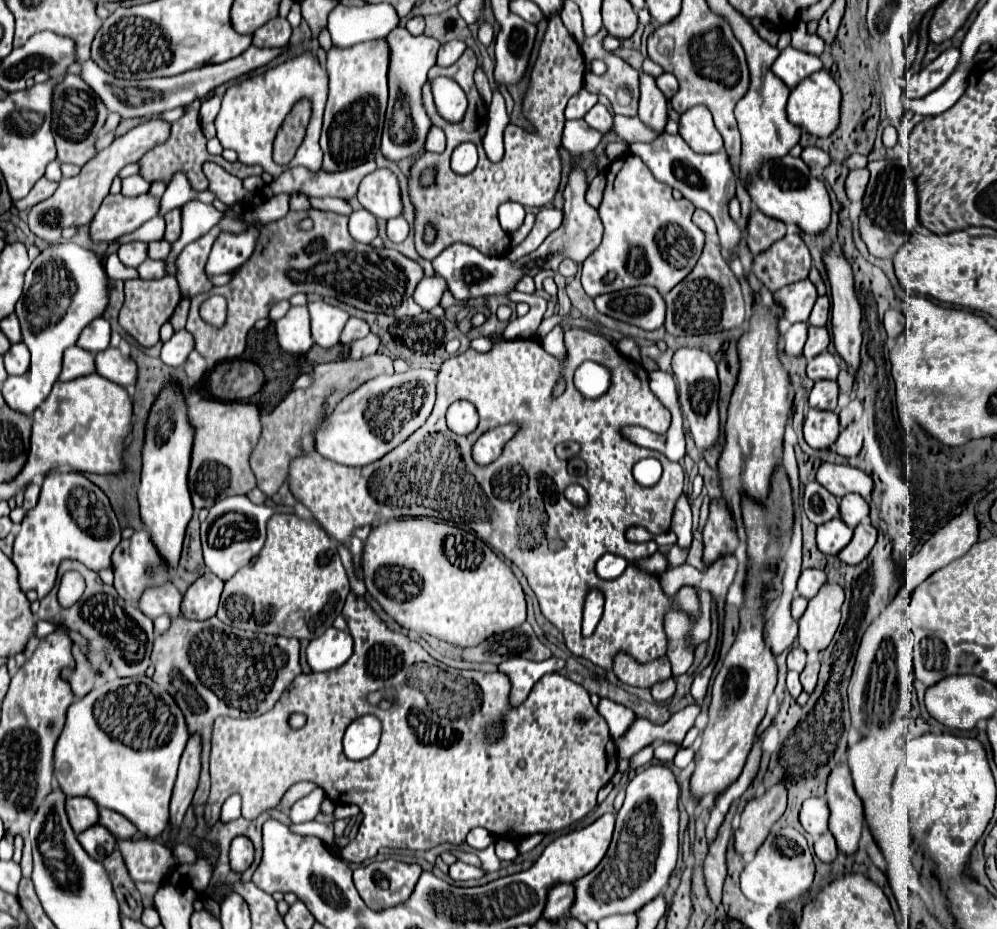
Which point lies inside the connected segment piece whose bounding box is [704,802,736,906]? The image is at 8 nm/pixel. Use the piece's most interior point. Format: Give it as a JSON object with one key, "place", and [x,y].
{"place":[715,864]}

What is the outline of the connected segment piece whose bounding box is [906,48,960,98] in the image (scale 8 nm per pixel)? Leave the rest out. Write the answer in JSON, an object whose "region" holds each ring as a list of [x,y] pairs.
{"region":[[[948,48],[944,50],[932,64],[928,64],[924,70],[916,72],[908,84],[906,84],[906,96],[908,98],[922,98],[942,86],[950,74],[956,70],[960,62],[960,50],[958,48]]]}

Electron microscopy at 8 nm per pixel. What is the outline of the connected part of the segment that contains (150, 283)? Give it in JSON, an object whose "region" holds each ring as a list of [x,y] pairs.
{"region":[[[164,276],[160,280],[126,280],[124,286],[126,300],[120,310],[120,326],[134,336],[142,346],[154,346],[160,340],[160,328],[166,324],[182,300],[178,280],[174,276]]]}

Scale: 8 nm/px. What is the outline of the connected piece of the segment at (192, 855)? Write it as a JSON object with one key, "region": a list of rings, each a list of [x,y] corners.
{"region":[[[178,844],[176,848],[173,849],[173,855],[177,860],[178,864],[186,864],[186,862],[196,862],[198,860],[198,854],[196,850],[186,844]]]}

